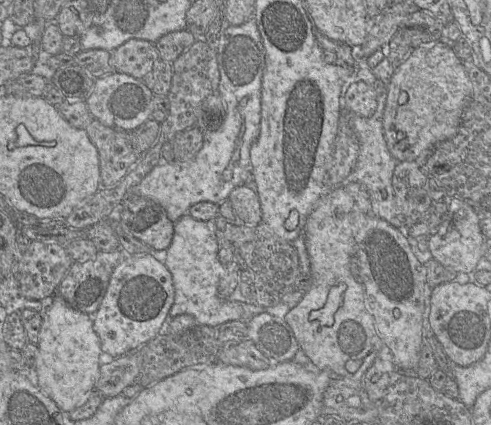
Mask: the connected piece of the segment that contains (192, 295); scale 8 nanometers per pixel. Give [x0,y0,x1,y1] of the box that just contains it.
[166,213,265,328]

